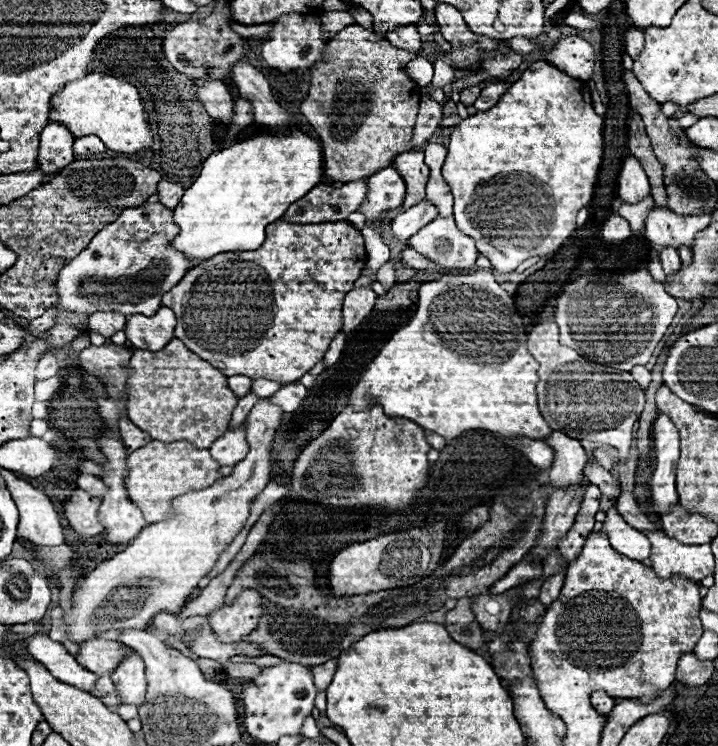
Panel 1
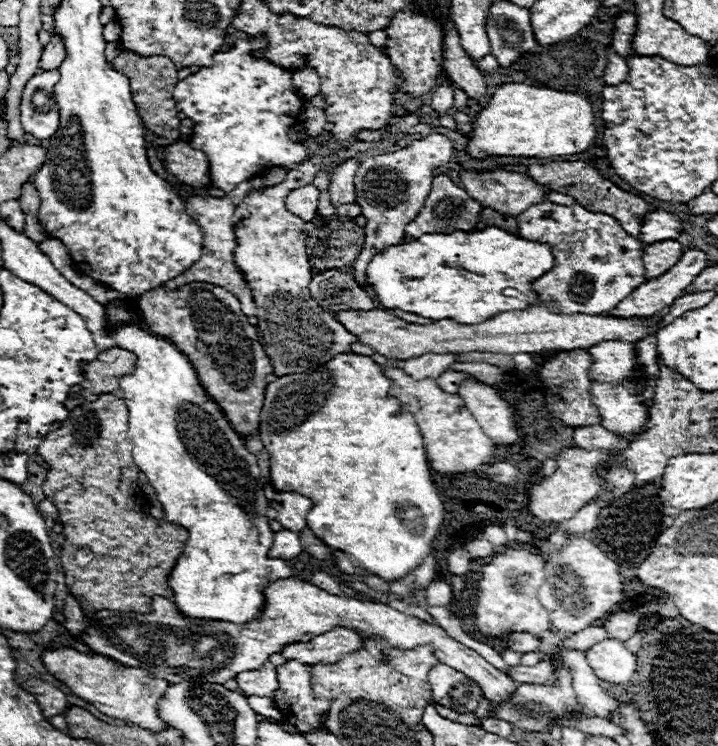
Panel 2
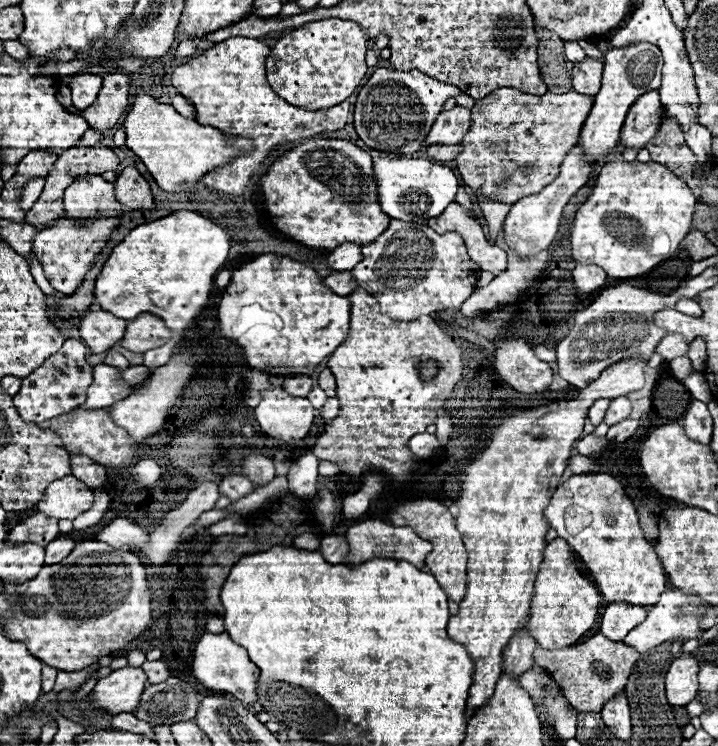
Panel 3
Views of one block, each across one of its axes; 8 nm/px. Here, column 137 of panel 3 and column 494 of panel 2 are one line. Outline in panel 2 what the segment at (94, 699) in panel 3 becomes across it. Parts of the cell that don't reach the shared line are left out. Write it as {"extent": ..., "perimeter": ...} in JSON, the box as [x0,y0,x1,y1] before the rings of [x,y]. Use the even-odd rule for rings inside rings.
{"extent":[84,578,518,706],"perimeter":[[[286,578],[272,582],[264,590],[266,606],[258,618],[246,624],[230,624],[230,622],[204,622],[196,618],[186,618],[172,600],[154,596],[150,614],[136,612],[114,612],[100,610],[94,616],[86,616],[90,622],[88,632],[84,634],[84,642],[96,654],[106,654],[106,658],[114,658],[114,662],[122,662],[122,666],[146,666],[150,674],[158,674],[158,678],[166,678],[166,682],[226,682],[236,678],[236,674],[246,670],[258,670],[270,654],[280,652],[290,642],[308,642],[310,638],[328,632],[336,626],[358,628],[366,634],[378,634],[398,648],[414,648],[420,644],[432,644],[434,654],[442,664],[454,666],[454,670],[462,670],[468,678],[478,682],[484,692],[484,698],[492,706],[500,706],[506,702],[518,682],[510,676],[496,670],[474,650],[464,644],[452,640],[440,626],[432,626],[414,616],[406,616],[386,604],[360,602],[354,598],[344,598],[336,594],[328,594],[314,584]]]}

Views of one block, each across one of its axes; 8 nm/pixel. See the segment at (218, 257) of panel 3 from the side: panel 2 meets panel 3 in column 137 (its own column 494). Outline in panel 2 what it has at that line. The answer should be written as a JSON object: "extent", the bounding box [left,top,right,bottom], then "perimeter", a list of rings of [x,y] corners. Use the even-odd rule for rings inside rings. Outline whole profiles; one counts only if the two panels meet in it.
{"extent":[366,226,554,325],"perimeter":[[[490,226],[490,228],[482,230],[482,232],[462,232],[462,230],[458,230],[458,232],[452,232],[452,234],[424,234],[424,236],[416,238],[416,240],[412,240],[412,242],[404,242],[404,244],[398,244],[398,246],[390,246],[390,248],[382,250],[378,256],[374,254],[374,258],[370,260],[370,264],[368,264],[368,268],[366,268],[366,276],[368,276],[370,286],[372,286],[374,292],[376,292],[378,302],[380,302],[384,308],[390,308],[390,310],[400,308],[400,310],[404,310],[404,312],[412,312],[412,314],[418,314],[418,316],[424,316],[424,318],[430,318],[430,320],[448,318],[448,320],[455,320],[461,324],[472,325],[496,316],[496,314],[500,314],[500,312],[524,310],[524,308],[528,308],[530,304],[538,304],[536,292],[532,292],[530,282],[534,282],[534,280],[540,278],[544,272],[548,272],[548,270],[552,268],[552,264],[554,264],[554,258],[552,258],[552,252],[550,252],[548,246],[536,244],[536,242],[528,242],[528,240],[524,240],[524,238],[520,238],[520,236],[512,236],[512,234],[508,234],[508,232],[504,232],[504,230],[496,228],[496,226]],[[504,288],[514,288],[514,290],[522,292],[524,298],[508,298],[508,296],[502,294]]]}

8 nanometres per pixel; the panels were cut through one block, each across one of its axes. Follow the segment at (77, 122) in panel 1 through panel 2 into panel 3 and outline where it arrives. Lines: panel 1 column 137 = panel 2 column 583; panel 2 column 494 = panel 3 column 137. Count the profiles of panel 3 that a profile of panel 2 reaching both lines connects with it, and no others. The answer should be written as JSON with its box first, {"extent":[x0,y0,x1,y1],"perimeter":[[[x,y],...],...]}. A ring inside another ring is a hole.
{"extent":[124,90,252,192],"perimeter":[[[138,90],[132,106],[124,118],[126,146],[140,156],[146,168],[152,172],[158,186],[166,192],[190,190],[204,174],[228,164],[236,154],[252,150],[252,140],[228,138],[212,126],[198,124],[192,118],[184,118],[172,104],[160,104],[156,98]]]}

